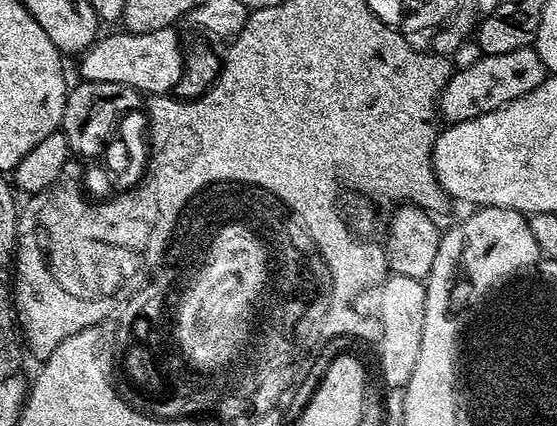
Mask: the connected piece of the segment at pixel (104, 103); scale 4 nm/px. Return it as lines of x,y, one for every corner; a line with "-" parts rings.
79,80
77,84
75,89
73,86
67,92
60,132
68,139
68,147
75,158
98,157
110,139
112,141
122,117
131,110
137,110
144,97
139,90
124,83

